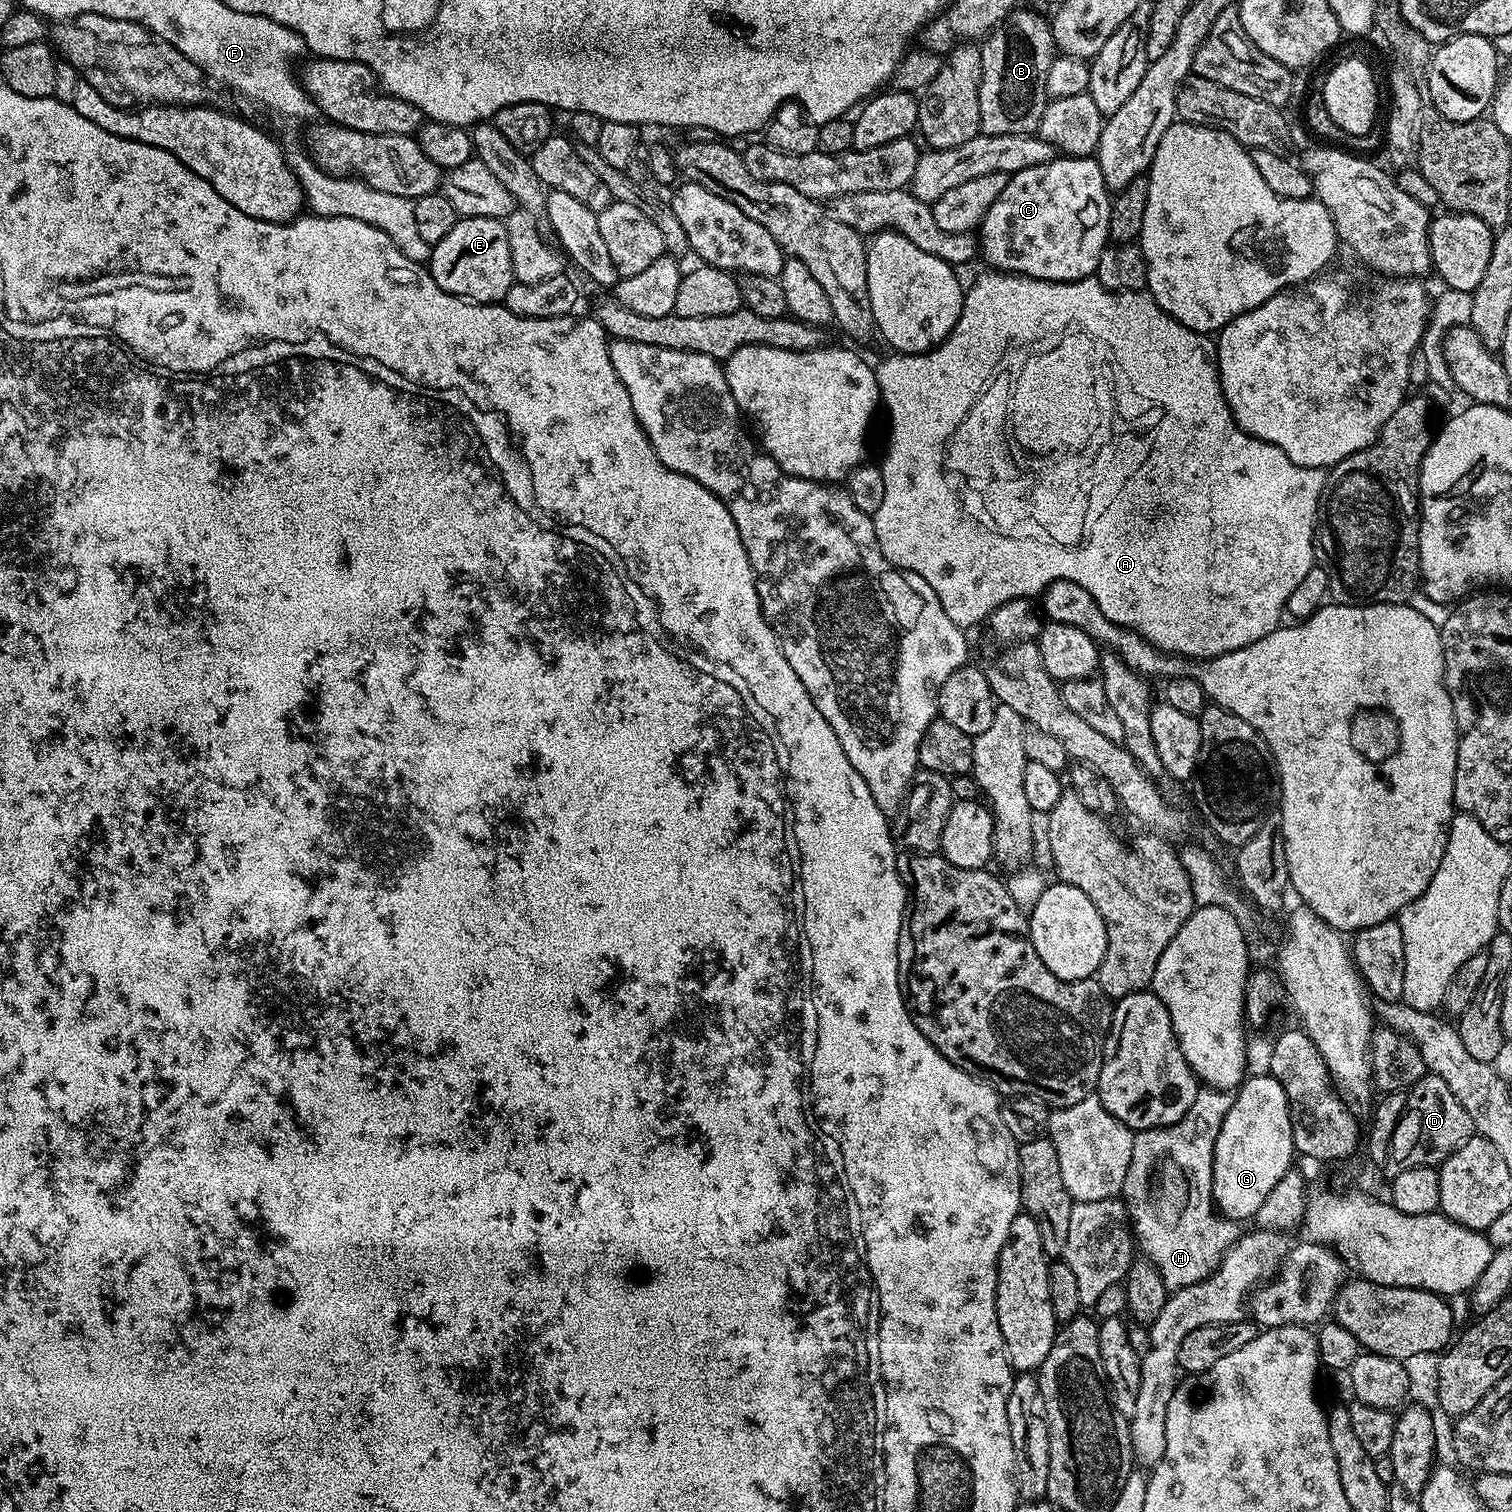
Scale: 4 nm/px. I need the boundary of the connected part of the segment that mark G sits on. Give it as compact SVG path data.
M1270 1074L1262 1076L1249 1075L1235 1089L1230 1106L1230 1114L1222 1118L1222 1126L1218 1130L1218 1138L1214 1142L1212 1158L1212 1202L1215 1211L1225 1220L1241 1222L1251 1221L1259 1206L1264 1202L1270 1190L1274 1189L1278 1180L1293 1167L1292 1156L1292 1123L1290 1122L1290 1106L1286 1098L1286 1090Z

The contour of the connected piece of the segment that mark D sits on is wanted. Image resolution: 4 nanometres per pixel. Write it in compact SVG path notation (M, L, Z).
M1425 1074L1417 1084L1413 1084L1411 1088L1407 1089L1406 1095L1408 1101L1404 1107L1404 1113L1402 1118L1398 1118L1398 1126L1394 1126L1394 1134L1388 1143L1386 1169L1388 1168L1389 1177L1402 1174L1402 1170L1411 1168L1436 1168L1443 1164L1445 1158L1450 1154L1454 1154L1454 1150L1458 1150L1466 1141L1472 1139L1476 1131L1474 1122L1470 1122L1470 1114L1466 1114L1466 1110L1462 1110L1462 1102L1458 1102L1458 1098L1454 1098L1450 1086L1446 1086L1446 1082L1442 1082L1442 1078Z

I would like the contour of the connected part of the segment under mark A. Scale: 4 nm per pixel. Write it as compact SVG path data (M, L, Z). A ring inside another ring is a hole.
M988 270L985 273L985 276L980 276L973 282L972 288L970 284L965 291L962 314L954 330L950 330L950 334L937 348L931 348L929 352L888 354L892 356L886 357L881 364L875 365L876 381L880 387L880 403L885 409L888 407L888 449L884 452L884 461L879 461L878 464L886 494L882 497L882 506L878 506L875 516L871 517L874 544L881 557L887 560L891 567L898 568L901 572L913 572L918 574L918 578L926 578L930 590L938 594L938 602L942 602L942 610L946 610L950 622L954 622L965 630L971 630L975 624L983 625L994 609L1006 602L1039 597L1044 589L1049 588L1055 580L1069 580L1082 586L1082 590L1086 590L1086 594L1094 598L1098 610L1102 610L1102 614L1110 618L1110 622L1132 629L1143 640L1150 641L1159 651L1173 656L1182 656L1192 662L1213 660L1215 656L1242 650L1242 646L1250 646L1250 642L1258 642L1258 638L1266 638L1266 634L1275 632L1281 627L1283 620L1280 619L1285 619L1290 594L1294 594L1298 582L1302 582L1302 578L1310 574L1315 561L1312 559L1315 556L1317 559L1318 556L1314 541L1318 536L1318 513L1320 496L1324 493L1325 469L1298 466L1290 462L1290 458L1286 458L1286 454L1282 454L1278 446L1270 442L1262 442L1242 431L1236 425L1232 411L1228 409L1228 403L1222 394L1220 365L1216 362L1216 345L1213 337L1182 326L1182 322L1178 322L1170 314L1163 312L1151 296L1144 292L1111 292L1094 278L1070 282L1050 282L1049 280L1035 280L1029 276L1018 276L1015 272ZM947 376L953 376L953 380L949 384L943 384L940 380L946 379Z

